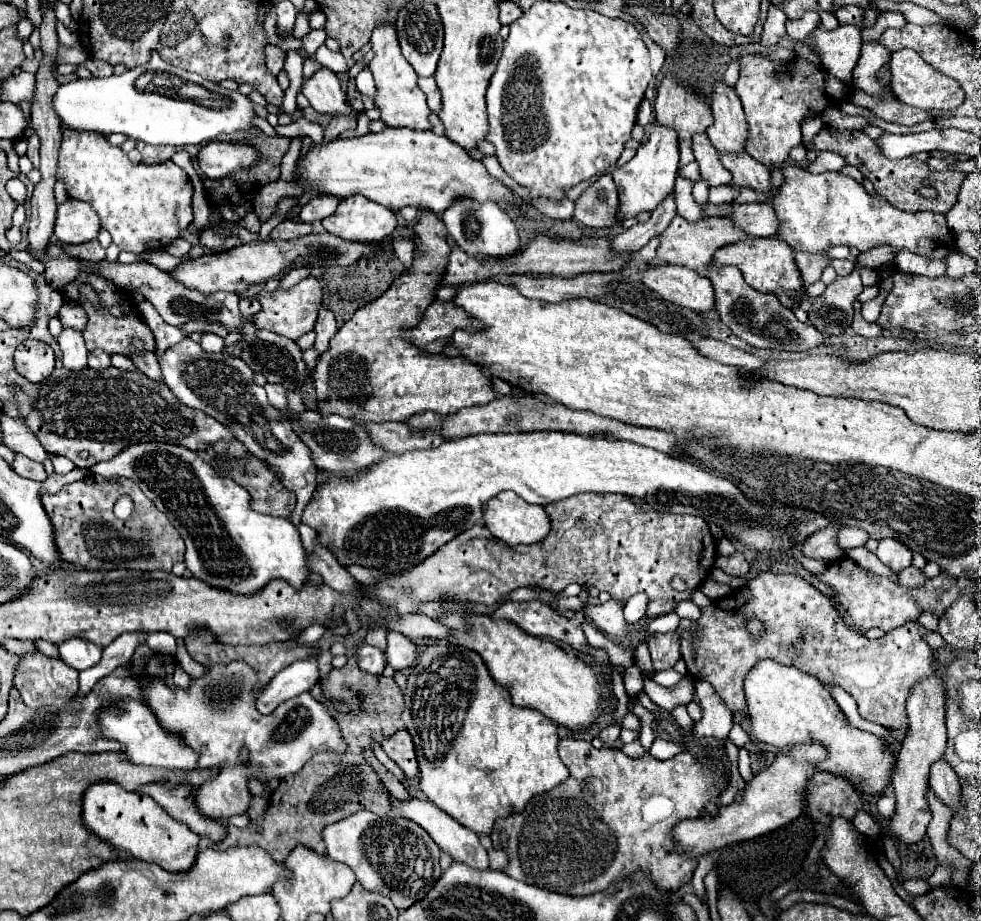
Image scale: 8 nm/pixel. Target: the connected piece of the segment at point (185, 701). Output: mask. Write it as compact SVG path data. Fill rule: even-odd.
M230 662L228 666L222 666L222 664L212 666L204 678L198 678L198 680L192 678L192 686L188 692L182 688L170 690L158 678L142 676L140 682L144 686L146 702L158 716L160 724L164 724L166 730L170 730L170 732L182 734L182 738L186 742L190 742L190 748L194 748L200 754L200 762L198 762L200 768L212 768L212 766L220 768L216 778L208 780L206 784L202 784L196 790L196 804L204 816L210 816L216 820L222 820L222 818L228 820L234 814L244 814L252 800L252 794L248 792L248 786L246 786L246 780L250 776L254 776L258 780L284 778L288 774L298 772L318 752L338 752L338 754L346 752L346 742L342 738L342 732L340 732L336 720L310 694L302 694L292 700L286 700L270 716L264 716L258 710L254 710L254 702L258 698L258 692L254 692L256 676L254 676L254 670L244 662ZM242 748L250 750L250 764L246 768L238 760L238 752Z

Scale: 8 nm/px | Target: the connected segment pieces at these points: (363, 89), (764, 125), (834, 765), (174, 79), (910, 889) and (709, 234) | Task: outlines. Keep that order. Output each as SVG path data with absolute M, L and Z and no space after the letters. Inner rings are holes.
M364 68L358 76L356 76L356 86L358 86L358 92L360 94L366 94L370 98L376 96L376 88L374 88L374 78L372 78L372 72L368 68Z
M766 56L740 58L740 80L736 84L750 126L746 152L768 168L782 166L794 146L800 146L800 122L810 116L820 116L828 106L848 100L850 88L832 78L820 66L808 60L792 60L786 64L772 62Z
M762 660L748 674L744 692L756 740L782 750L798 744L820 744L828 756L818 762L818 770L850 780L860 794L882 794L884 788L892 784L896 770L894 752L874 734L850 726L836 700L812 674L794 666Z
M158 54L150 62L130 68L128 72L108 78L76 78L68 84L58 86L52 108L62 120L62 124L76 132L96 132L96 134L124 134L134 140L148 144L170 144L170 146L190 146L214 140L218 134L230 132L250 132L256 126L252 118L252 102L242 96L238 90L230 92L220 84L208 82L198 74L182 70L164 62ZM178 82L192 82L204 86L208 92L220 100L220 104L206 106L200 100L184 98L184 92Z
M906 880L904 882L904 890L910 896L920 896L920 894L928 892L928 882L924 882L924 880Z
M676 216L670 222L670 226L660 234L660 246L656 248L656 258L662 262L670 262L702 272L712 262L712 254L720 248L720 244L732 244L734 240L744 240L744 238L750 236L746 236L746 232L738 232L734 224L726 224L726 220L688 222L682 216Z

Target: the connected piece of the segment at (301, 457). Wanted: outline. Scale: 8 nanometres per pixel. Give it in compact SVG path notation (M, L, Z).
M184 338L182 342L170 346L158 362L166 386L182 404L202 410L204 414L214 416L218 422L226 424L236 440L240 440L254 456L266 460L272 470L280 474L282 484L288 490L296 492L298 502L290 520L298 528L304 548L312 552L310 546L314 546L318 534L312 528L298 524L298 520L302 516L302 510L310 502L312 492L316 490L318 468L312 460L310 448L298 438L298 434L294 434L290 422L282 418L282 412L270 406L266 390L254 382L254 372L248 368L248 364L242 358L228 356L226 352L208 354L198 342L192 342L190 338Z

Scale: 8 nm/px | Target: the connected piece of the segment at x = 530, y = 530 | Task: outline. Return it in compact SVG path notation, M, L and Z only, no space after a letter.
M500 492L486 504L484 524L508 546L534 544L548 536L550 520L542 506L528 504L514 492Z

